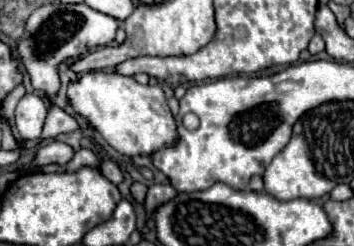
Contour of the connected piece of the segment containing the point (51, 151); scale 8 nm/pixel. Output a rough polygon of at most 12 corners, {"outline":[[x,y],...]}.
{"outline":[[51,140],[37,148],[31,166],[67,164],[75,150]]}

